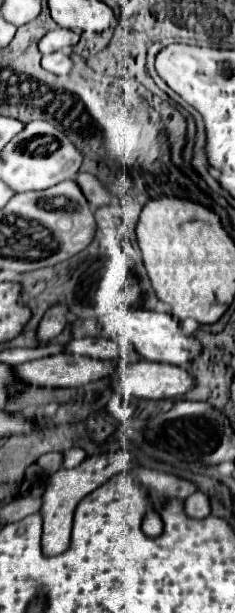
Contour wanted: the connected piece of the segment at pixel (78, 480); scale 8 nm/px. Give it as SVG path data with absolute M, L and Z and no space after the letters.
M106 454L88 456L80 466L76 466L73 469L62 469L50 476L50 480L46 482L44 496L42 496L42 502L44 502L42 504L42 516L44 516L42 550L44 550L46 556L58 556L58 554L62 554L62 552L68 550L76 504L86 494L90 494L92 490L96 490L98 486L102 486L106 480L110 480L112 476L114 476L112 458L108 458Z

